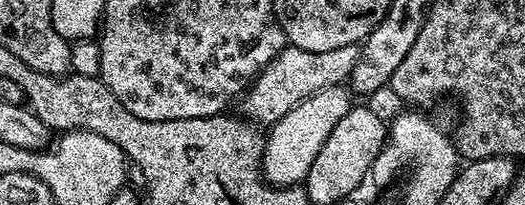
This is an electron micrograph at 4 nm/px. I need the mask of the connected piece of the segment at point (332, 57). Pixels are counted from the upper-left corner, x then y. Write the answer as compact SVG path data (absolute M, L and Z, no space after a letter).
M356 43L340 45L340 49L328 49L325 53L308 53L308 49L289 45L283 47L269 67L257 76L253 86L241 96L241 114L258 125L272 125L280 121L280 117L296 109L296 105L312 97L312 93L345 84L356 65L359 50L359 44Z

